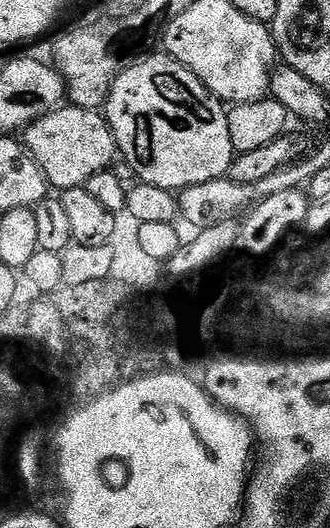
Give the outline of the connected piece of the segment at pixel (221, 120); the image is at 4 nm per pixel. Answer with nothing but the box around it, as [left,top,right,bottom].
[104,55,236,191]

